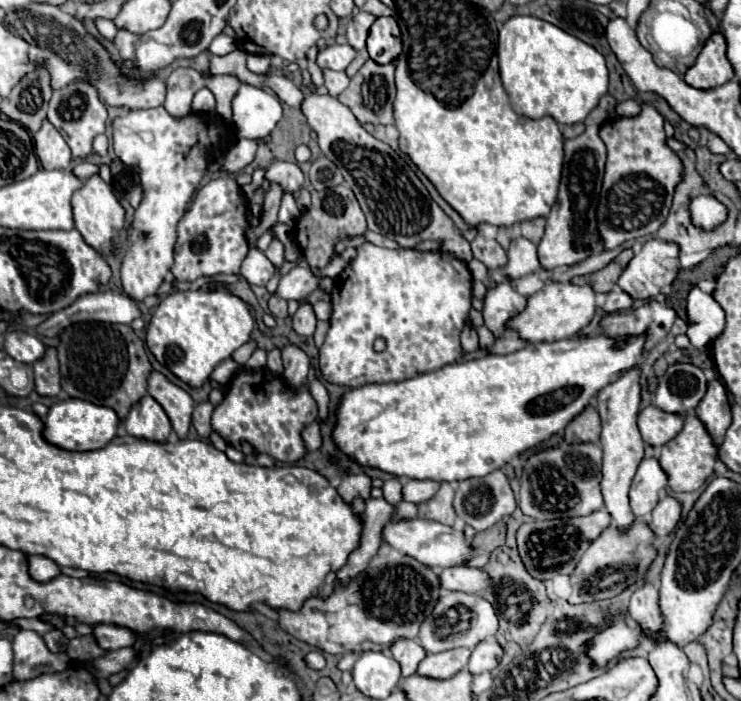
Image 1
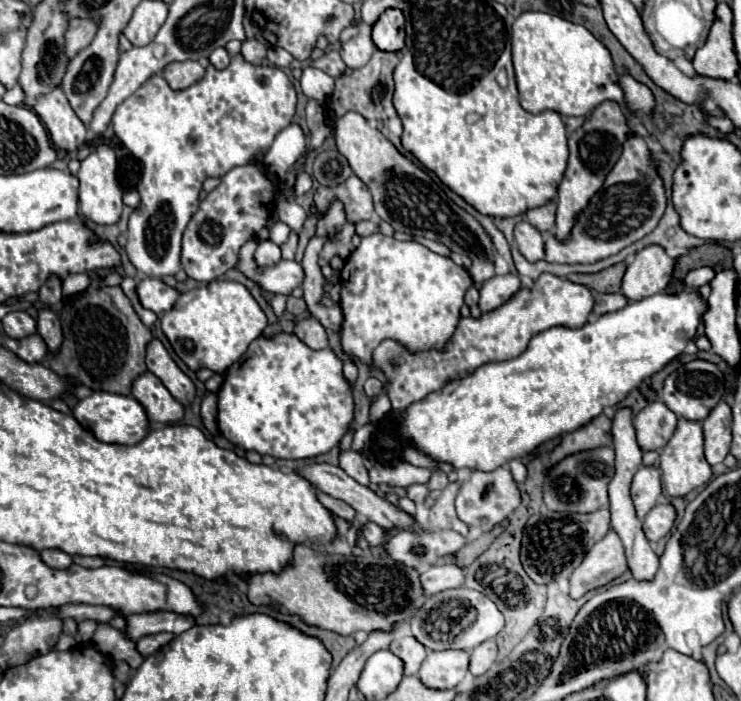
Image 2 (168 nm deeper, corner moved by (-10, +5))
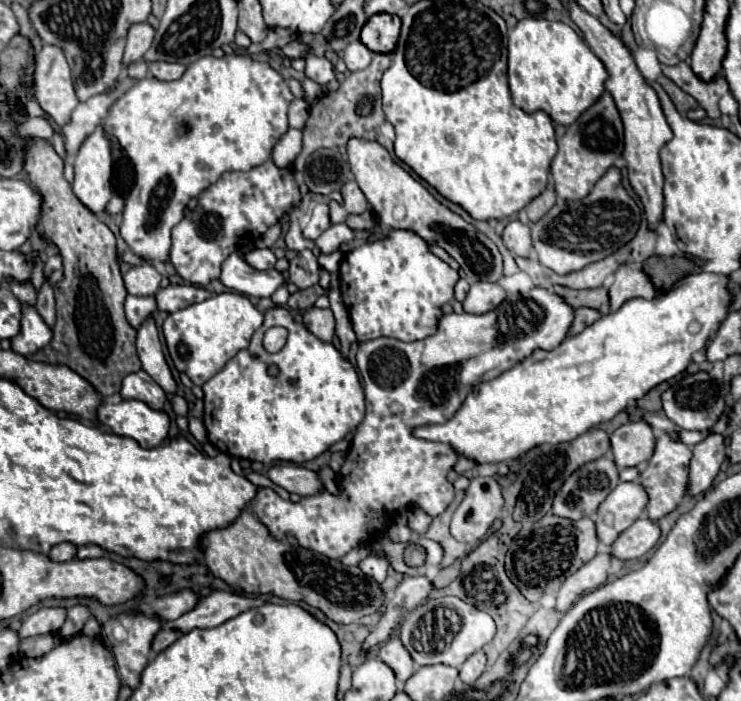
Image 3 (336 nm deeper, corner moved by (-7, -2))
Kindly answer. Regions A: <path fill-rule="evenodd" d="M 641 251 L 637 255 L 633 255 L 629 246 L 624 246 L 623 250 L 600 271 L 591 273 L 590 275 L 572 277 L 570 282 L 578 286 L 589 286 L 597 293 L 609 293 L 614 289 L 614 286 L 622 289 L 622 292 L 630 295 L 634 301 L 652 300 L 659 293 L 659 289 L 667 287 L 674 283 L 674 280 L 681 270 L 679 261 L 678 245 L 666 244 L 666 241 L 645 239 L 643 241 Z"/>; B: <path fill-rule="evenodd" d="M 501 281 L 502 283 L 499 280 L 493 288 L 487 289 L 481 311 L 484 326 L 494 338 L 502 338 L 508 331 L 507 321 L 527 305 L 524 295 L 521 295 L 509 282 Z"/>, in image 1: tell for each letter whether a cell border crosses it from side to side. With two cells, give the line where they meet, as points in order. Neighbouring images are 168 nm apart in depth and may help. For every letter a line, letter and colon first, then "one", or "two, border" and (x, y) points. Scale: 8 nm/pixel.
A: two, border (633, 255), (622, 269), (616, 280), (616, 285)
B: one

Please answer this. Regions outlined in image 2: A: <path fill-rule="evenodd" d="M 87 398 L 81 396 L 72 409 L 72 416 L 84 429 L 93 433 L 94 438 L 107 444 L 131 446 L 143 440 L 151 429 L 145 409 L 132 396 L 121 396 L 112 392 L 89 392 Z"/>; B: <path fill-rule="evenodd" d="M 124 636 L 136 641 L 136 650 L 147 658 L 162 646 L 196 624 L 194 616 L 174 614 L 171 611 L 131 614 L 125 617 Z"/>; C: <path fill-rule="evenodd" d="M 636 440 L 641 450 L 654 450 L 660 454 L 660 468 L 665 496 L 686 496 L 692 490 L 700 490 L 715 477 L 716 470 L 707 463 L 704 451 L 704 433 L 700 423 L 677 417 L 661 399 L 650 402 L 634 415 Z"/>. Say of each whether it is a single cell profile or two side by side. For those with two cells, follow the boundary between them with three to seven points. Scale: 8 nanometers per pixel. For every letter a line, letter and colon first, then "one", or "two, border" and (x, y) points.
A: one
B: two, border (174, 634), (169, 631), (161, 631), (142, 635), (135, 640)
C: two, border (678, 417), (672, 435), (659, 452)

